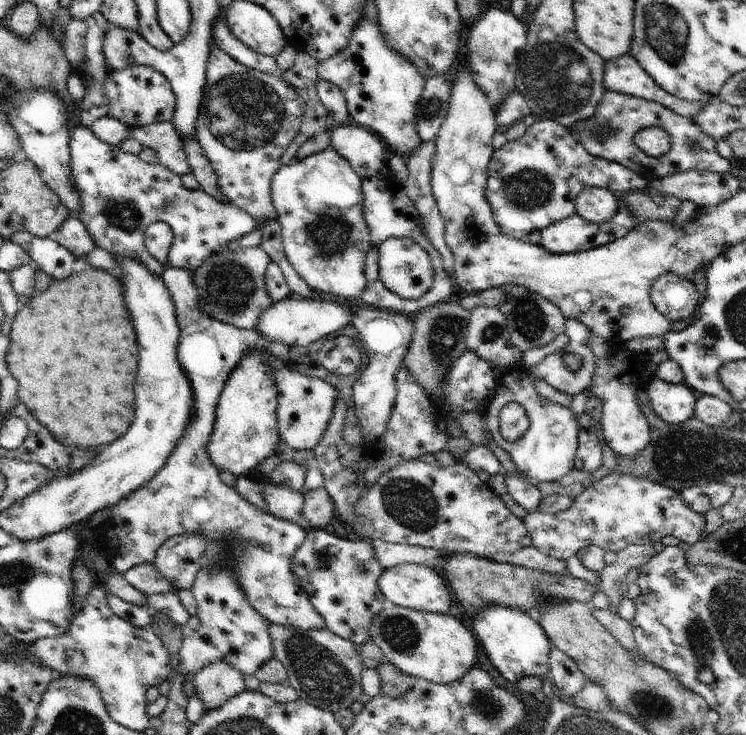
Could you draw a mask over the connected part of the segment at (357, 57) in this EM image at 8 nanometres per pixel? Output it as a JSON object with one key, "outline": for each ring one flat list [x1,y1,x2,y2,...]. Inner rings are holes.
{"outline":[[364,16,354,29,348,46,329,59,319,63,317,73,320,79,333,82,343,92,351,122,369,129,386,146,389,145,391,147,392,151,388,151,389,156,398,155,408,164,413,156,412,153,416,152,423,143,417,133,415,118,417,117,418,102,420,102,424,85,428,79,425,79,418,72,414,63,408,62,404,57,386,46,379,24,369,22,367,17]]}

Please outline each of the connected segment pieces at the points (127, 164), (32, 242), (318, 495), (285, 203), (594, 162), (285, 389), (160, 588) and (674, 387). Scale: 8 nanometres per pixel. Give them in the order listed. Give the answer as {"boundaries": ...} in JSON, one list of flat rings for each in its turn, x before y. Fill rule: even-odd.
{"boundaries":[[[78,125,72,132,69,142,71,150,71,179,79,190,79,197,83,202,80,213,76,216,85,224,86,230,94,239,95,246,107,250,110,254,118,253,139,258,151,273,161,276,166,268,197,269,206,257,213,254,216,247,226,247,237,238,250,234,258,227,246,211,239,209,234,204,222,204,201,188,189,190,182,185,177,174,164,167,161,163,151,165,144,162,138,155,125,153,119,146,106,144,103,140,96,138,90,127],[164,221,173,232,167,255,167,264,160,263,152,257,144,245,144,232,150,224]],[[16,231,11,234,11,241,26,250,35,266,53,279,70,276,72,264,79,264,67,248,50,237,40,238,26,231]],[[322,486,304,492,304,506,302,511,302,521,308,521,316,529,324,529,336,517,336,507,328,491]],[[332,146,301,161,294,160,281,166,271,180,272,202,278,213,277,220,281,226,281,239,288,262,310,288,341,300,358,298,367,283,364,261,373,242,362,216,365,198,361,184,361,178,352,165]],[[548,119,536,120,526,129,524,136,515,141,506,141,504,146,495,149,490,157,486,183,486,200,490,204,493,219,499,224,500,232,508,237,524,240,526,236,557,222,570,218,575,213,575,202,582,190,592,187,604,187,621,196,647,188,650,181,641,174,626,168,619,162,612,162,592,156,581,144,575,141,571,132]],[[271,354,272,366,275,366,275,381,278,387,278,408,276,411,282,445,290,451,313,449,320,444,327,426,334,414,334,407,340,399,340,392,324,379,309,377,294,372,285,362]],[[152,563,139,564,123,574,128,584,143,592,146,597,154,593,167,593,175,590,175,582,163,577]],[[652,377,645,386,653,411,668,424,681,425,695,416,695,404,698,394,684,383,669,383]]]}

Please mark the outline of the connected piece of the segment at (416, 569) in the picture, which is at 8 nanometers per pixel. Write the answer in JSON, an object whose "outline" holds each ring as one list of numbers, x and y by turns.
{"outline":[[402,563,386,569,378,579,378,586,389,604,445,615,452,608,452,596,446,579,439,570,426,565]]}

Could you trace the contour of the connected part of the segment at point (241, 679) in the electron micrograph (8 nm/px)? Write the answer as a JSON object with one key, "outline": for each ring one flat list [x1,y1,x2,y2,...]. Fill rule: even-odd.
{"outline":[[215,660,195,674,194,686,206,709,213,709,246,689,245,674,225,660]]}

